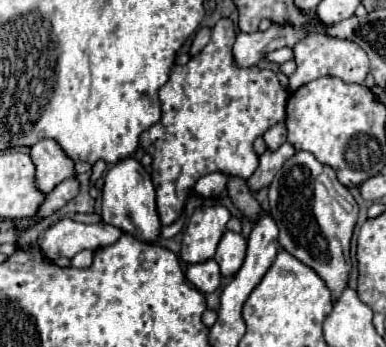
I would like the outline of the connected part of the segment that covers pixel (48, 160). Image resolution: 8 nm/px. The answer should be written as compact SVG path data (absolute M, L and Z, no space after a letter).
M41 140L37 142L29 152L33 164L35 164L35 184L37 190L47 194L57 184L67 180L69 176L75 176L73 160L65 156L65 152L57 146L55 140Z

